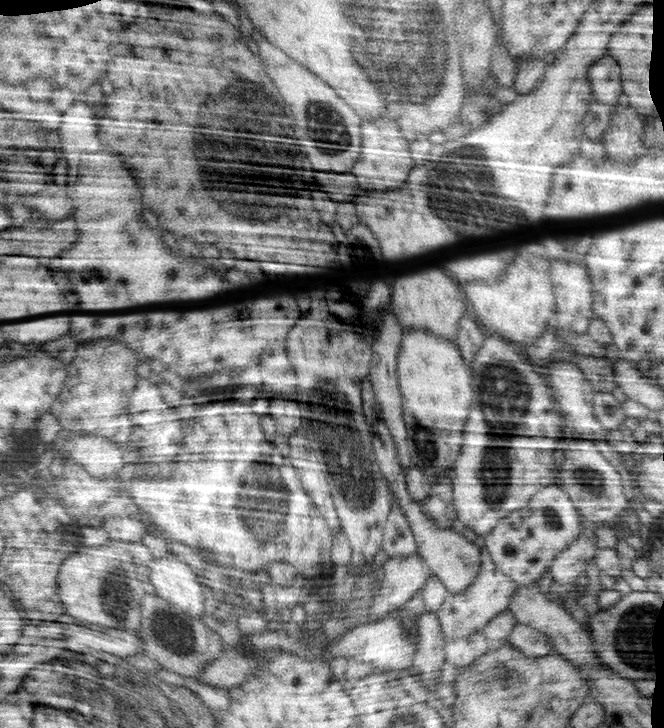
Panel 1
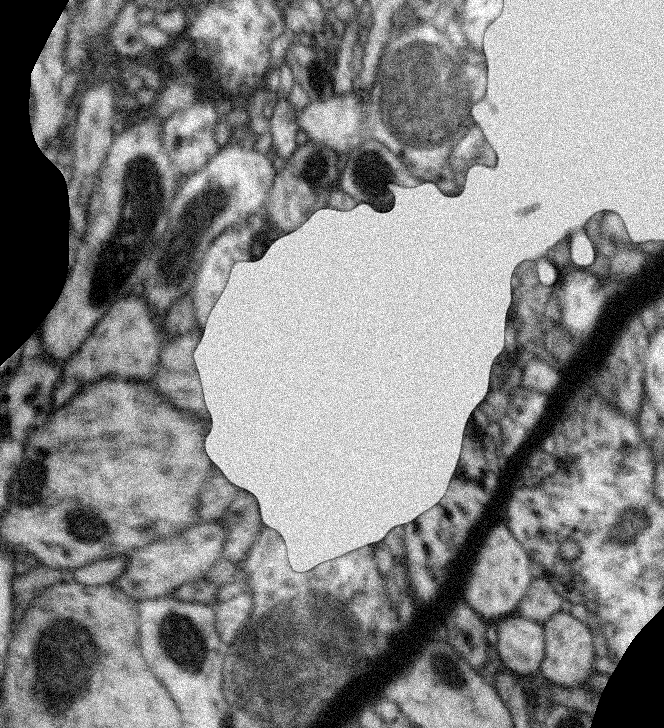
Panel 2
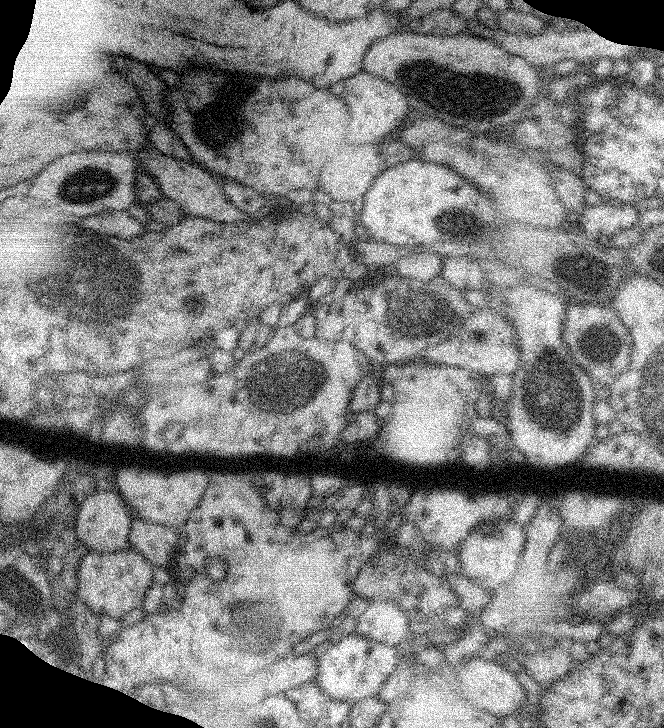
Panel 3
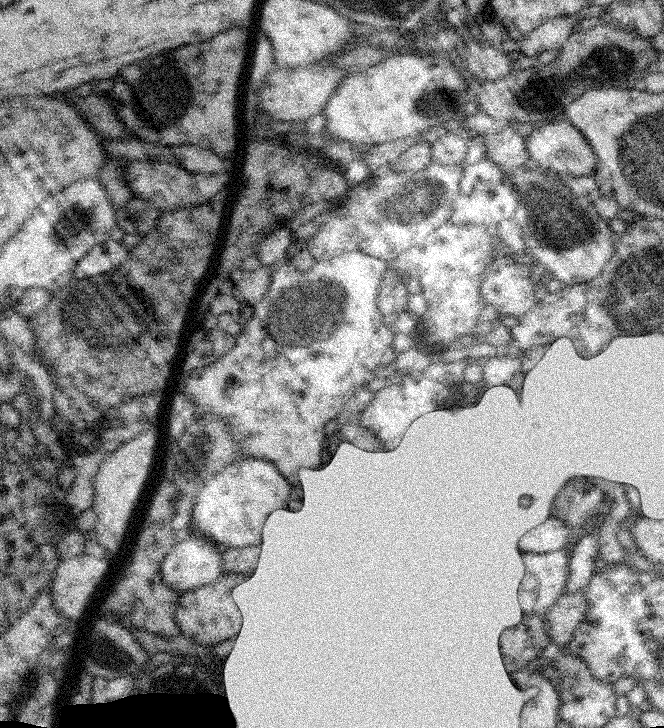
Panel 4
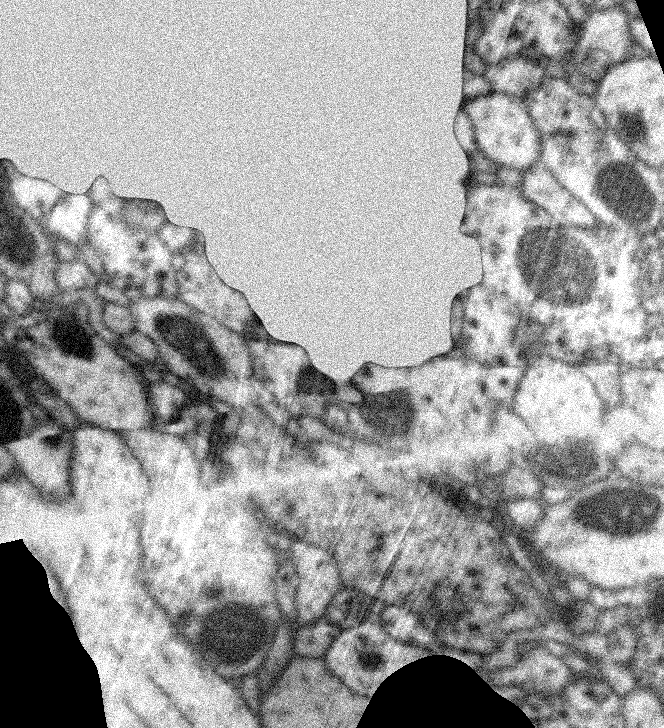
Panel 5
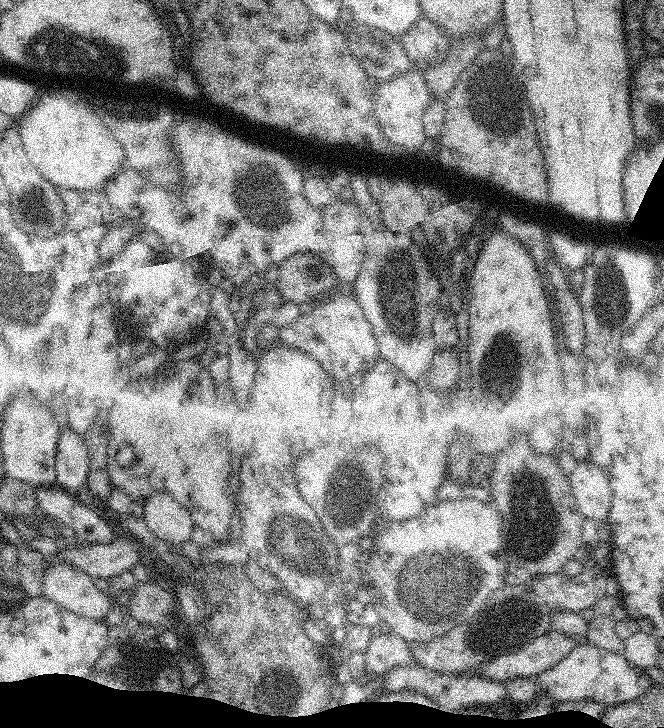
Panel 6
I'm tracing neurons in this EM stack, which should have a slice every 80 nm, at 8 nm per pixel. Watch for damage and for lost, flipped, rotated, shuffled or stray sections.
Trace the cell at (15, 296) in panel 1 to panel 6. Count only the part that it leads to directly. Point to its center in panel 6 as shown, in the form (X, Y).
(65, 144)

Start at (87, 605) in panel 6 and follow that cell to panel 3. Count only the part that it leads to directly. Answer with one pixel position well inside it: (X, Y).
(488, 686)

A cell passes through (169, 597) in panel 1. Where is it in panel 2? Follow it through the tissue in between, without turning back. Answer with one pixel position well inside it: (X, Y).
(581, 296)

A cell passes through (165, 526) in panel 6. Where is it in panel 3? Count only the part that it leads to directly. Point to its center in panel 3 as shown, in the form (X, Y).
(492, 555)

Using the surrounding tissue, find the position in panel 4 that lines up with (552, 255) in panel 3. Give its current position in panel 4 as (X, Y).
(498, 99)

